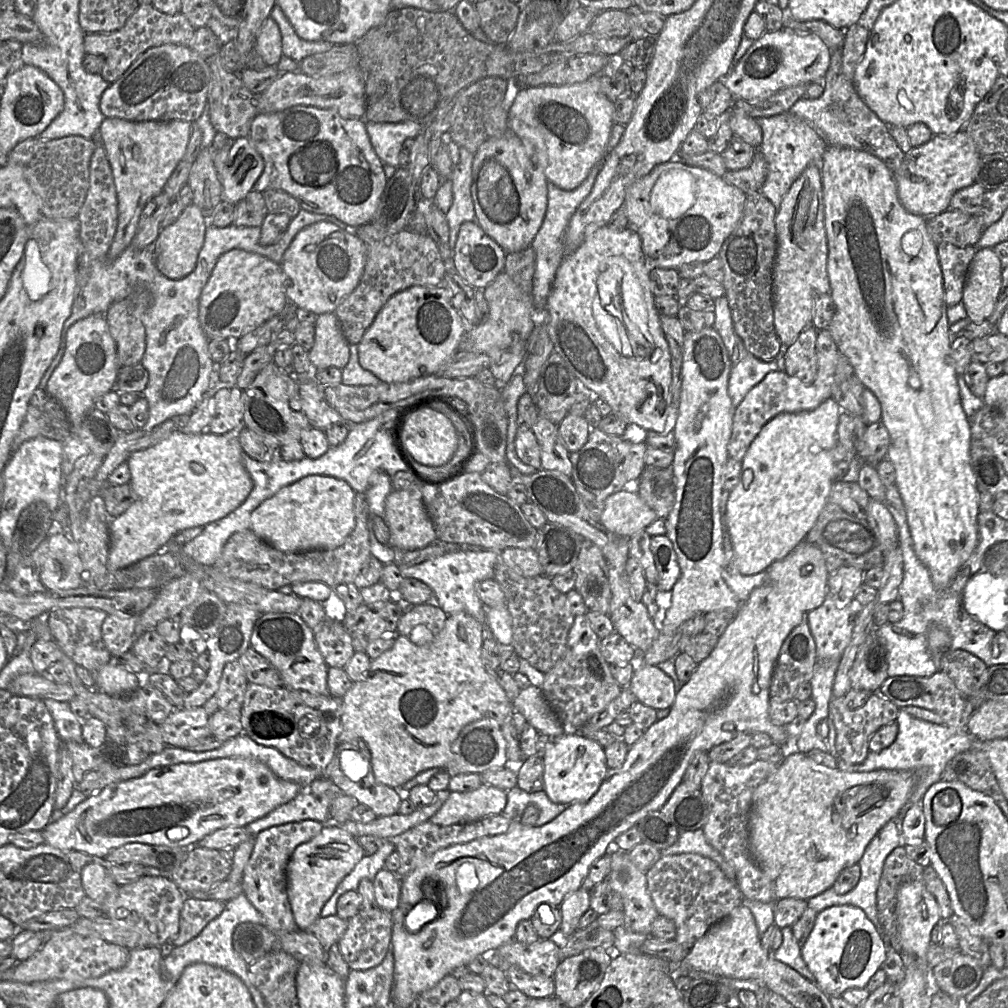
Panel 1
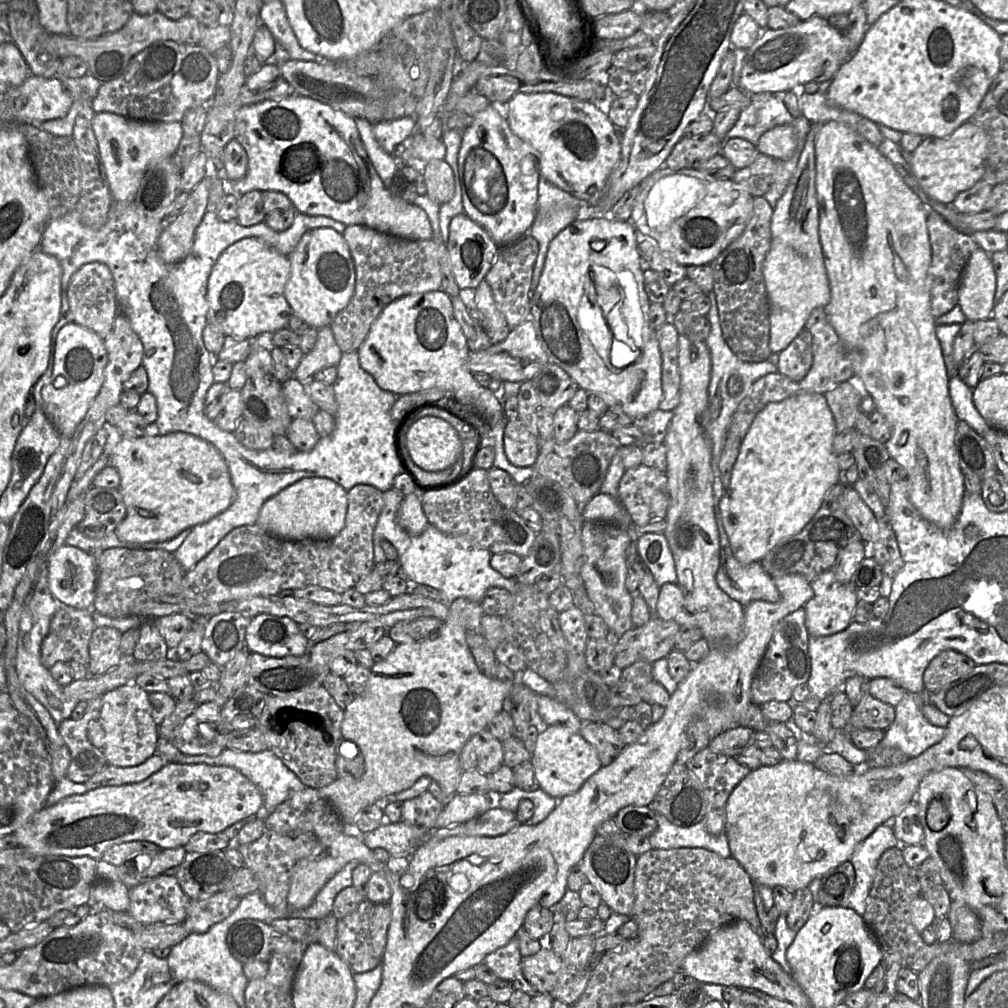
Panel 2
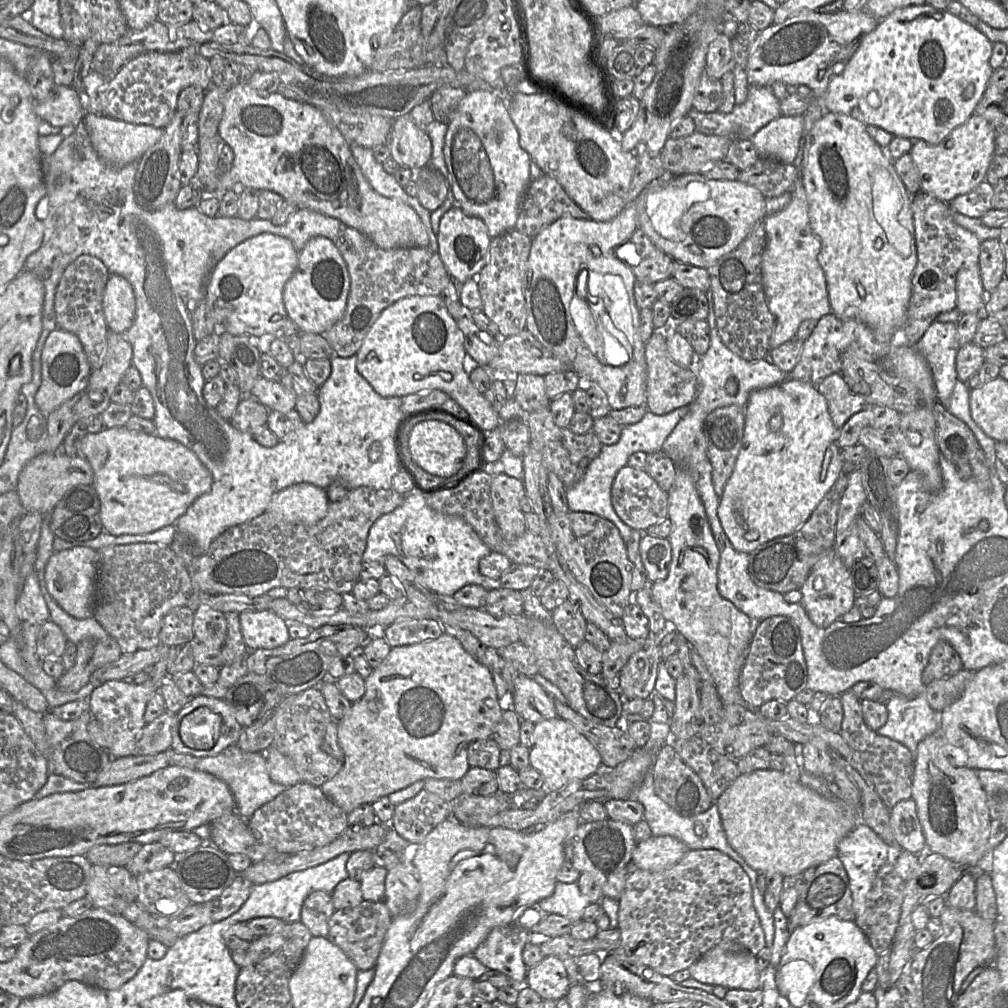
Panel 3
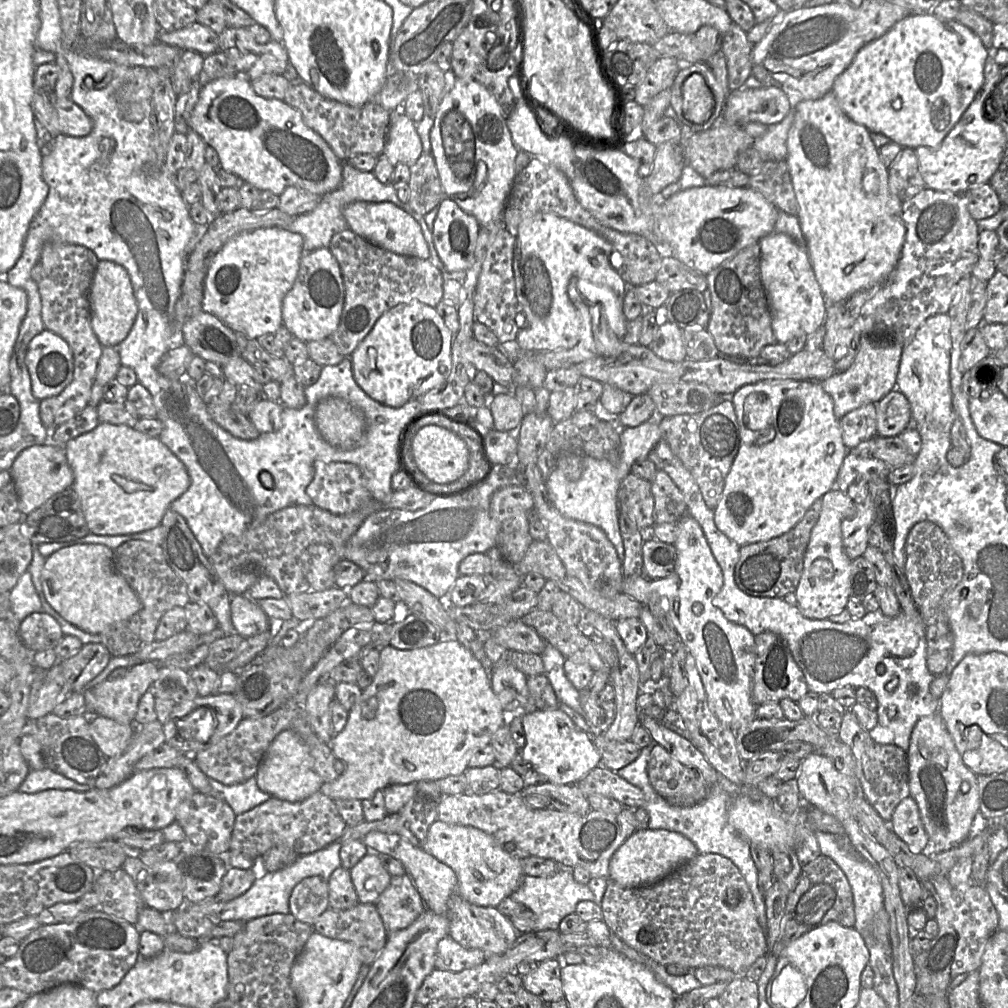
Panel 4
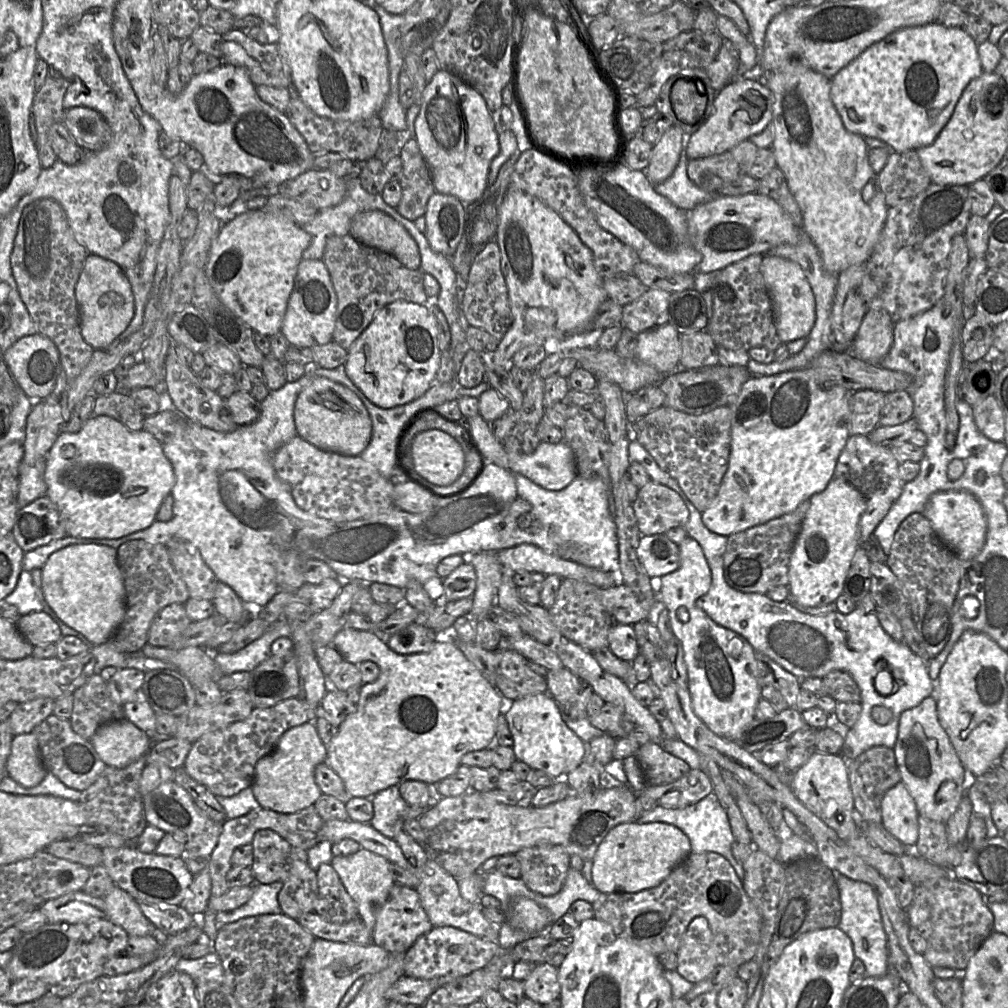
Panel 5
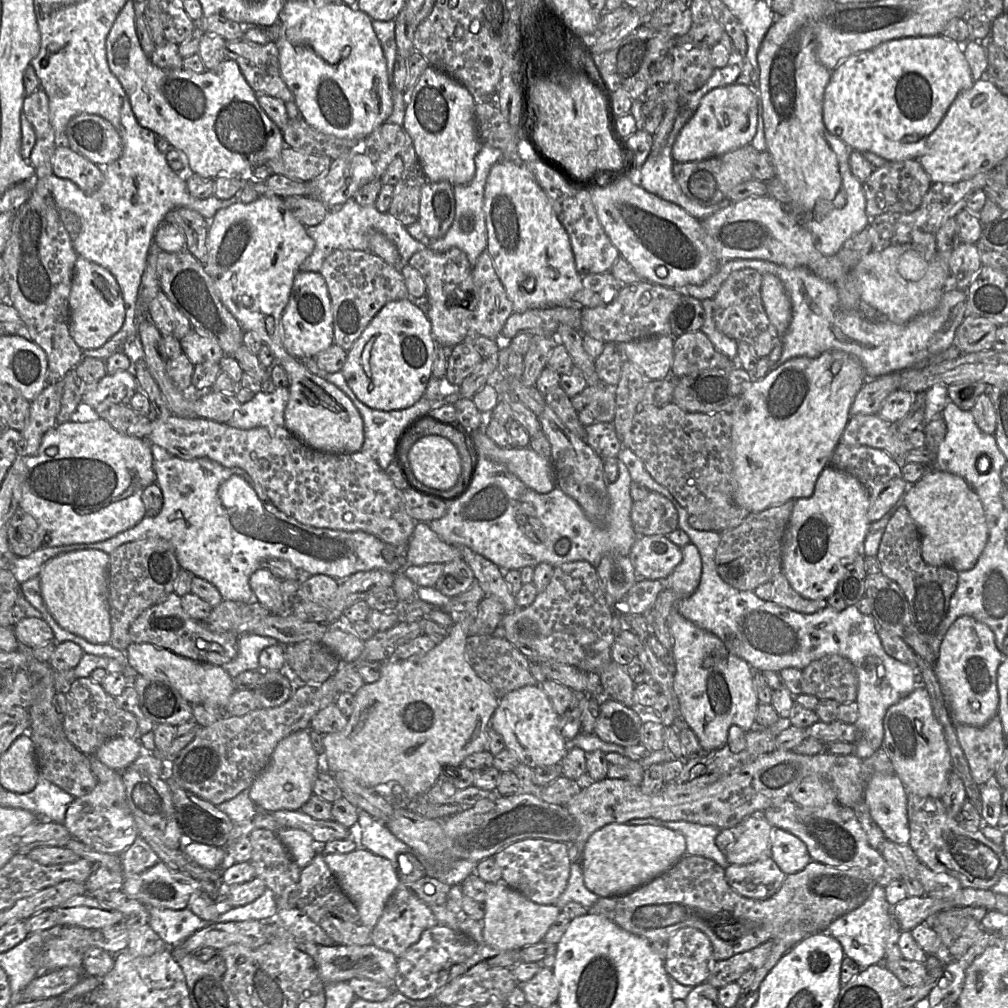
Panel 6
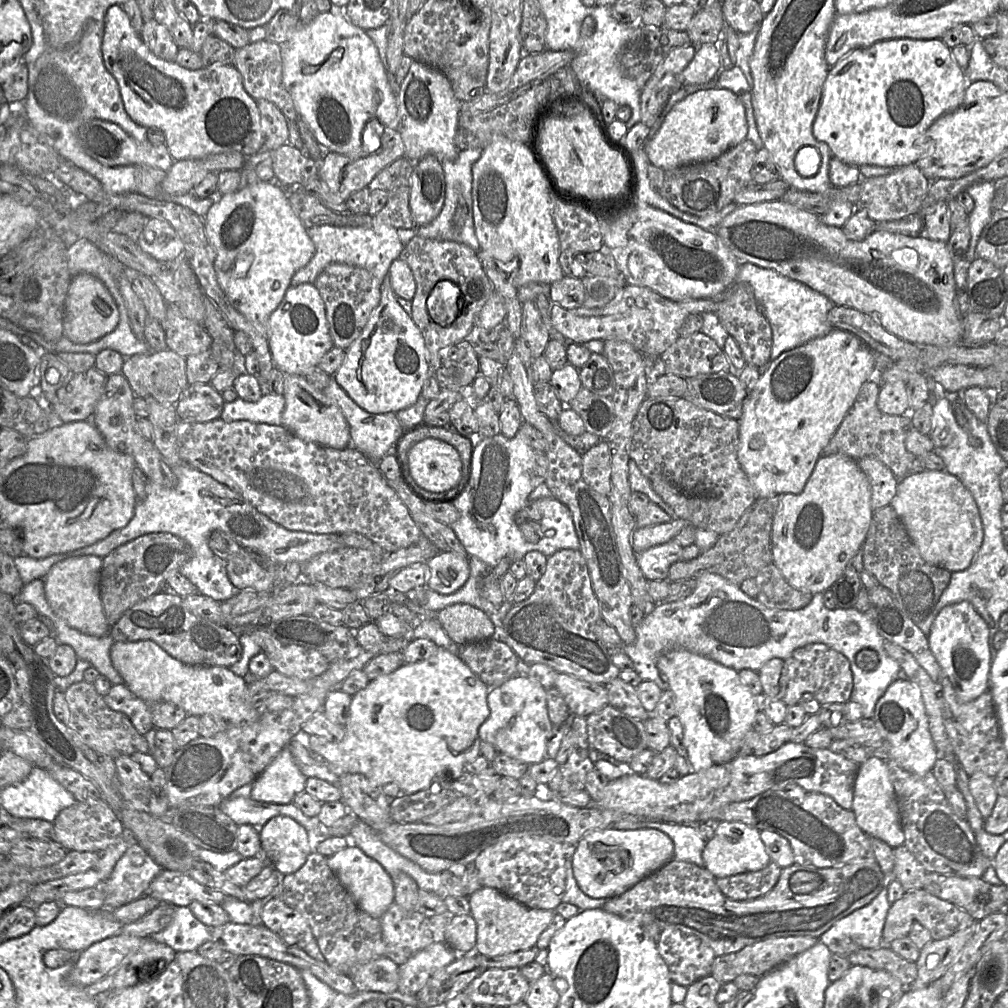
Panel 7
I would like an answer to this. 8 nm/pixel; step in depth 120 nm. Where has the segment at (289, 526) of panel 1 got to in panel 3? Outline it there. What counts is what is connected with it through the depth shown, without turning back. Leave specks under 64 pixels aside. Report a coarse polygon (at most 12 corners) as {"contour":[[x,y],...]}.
{"contour":[[299,483],[276,493],[266,512],[289,523],[325,517],[325,489]]}

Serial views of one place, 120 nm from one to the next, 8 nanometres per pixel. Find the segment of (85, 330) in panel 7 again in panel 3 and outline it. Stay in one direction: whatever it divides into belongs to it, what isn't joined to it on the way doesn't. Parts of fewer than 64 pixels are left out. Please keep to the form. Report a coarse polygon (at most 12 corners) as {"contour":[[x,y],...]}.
{"contour":[[111,274],[103,296],[110,332],[125,334],[136,314],[132,285]]}

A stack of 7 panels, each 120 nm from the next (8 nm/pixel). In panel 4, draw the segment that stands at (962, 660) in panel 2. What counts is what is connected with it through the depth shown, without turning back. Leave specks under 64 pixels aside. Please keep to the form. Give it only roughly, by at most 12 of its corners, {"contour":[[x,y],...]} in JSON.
{"contour":[[941,527],[910,529],[903,573],[925,627],[926,665],[945,673],[949,596],[963,564]]}

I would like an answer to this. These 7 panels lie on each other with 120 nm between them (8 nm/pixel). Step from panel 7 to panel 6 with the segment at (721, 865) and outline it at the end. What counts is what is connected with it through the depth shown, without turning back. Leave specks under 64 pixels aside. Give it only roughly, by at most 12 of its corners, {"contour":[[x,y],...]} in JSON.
{"contour":[[755,812],[732,831],[729,864],[770,855],[772,826]]}

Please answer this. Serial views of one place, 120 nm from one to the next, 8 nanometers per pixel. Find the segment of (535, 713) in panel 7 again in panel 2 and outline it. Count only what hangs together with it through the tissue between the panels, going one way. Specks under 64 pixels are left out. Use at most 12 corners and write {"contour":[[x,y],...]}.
{"contour":[[542,727],[530,760],[556,799],[603,766],[580,732]]}

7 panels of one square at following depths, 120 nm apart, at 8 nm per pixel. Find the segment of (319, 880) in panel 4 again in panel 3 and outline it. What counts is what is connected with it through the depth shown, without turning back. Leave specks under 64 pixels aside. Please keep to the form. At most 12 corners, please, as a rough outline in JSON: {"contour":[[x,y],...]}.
{"contour":[[313,891],[300,922],[312,936],[328,938],[335,910],[331,894]]}

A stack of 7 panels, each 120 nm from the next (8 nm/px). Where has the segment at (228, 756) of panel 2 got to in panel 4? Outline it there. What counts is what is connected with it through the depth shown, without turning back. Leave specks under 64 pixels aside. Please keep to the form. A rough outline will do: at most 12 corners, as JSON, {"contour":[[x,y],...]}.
{"contour":[[256,776],[234,785],[209,778],[212,794],[238,816],[268,801]]}

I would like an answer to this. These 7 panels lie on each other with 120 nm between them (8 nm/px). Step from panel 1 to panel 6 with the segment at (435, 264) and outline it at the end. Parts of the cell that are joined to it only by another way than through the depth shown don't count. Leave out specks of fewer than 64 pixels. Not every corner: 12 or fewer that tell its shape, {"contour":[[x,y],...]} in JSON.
{"contour":[[334,250],[319,273],[334,343],[350,350],[385,304],[413,301],[400,269]]}

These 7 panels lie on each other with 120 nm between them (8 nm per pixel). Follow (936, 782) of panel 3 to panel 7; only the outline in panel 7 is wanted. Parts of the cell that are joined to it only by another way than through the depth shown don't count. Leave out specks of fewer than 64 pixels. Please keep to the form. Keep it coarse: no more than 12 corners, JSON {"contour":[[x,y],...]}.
{"contour":[[905,677],[872,719],[890,761],[919,776],[939,754],[921,690]]}

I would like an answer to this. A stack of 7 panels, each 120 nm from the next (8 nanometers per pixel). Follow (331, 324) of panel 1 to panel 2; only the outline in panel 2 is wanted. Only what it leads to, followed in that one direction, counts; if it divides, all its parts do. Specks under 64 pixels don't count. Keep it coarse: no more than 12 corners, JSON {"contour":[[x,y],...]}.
{"contour":[[330,326],[317,331],[313,349],[293,371],[300,382],[334,366],[343,352]]}

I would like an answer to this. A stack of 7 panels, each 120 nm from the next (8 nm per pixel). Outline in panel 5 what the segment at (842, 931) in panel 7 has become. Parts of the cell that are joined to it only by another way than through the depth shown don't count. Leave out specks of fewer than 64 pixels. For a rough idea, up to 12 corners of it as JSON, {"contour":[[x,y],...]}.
{"contour":[[834,873],[837,927],[866,976],[888,973],[877,896],[868,883]]}

